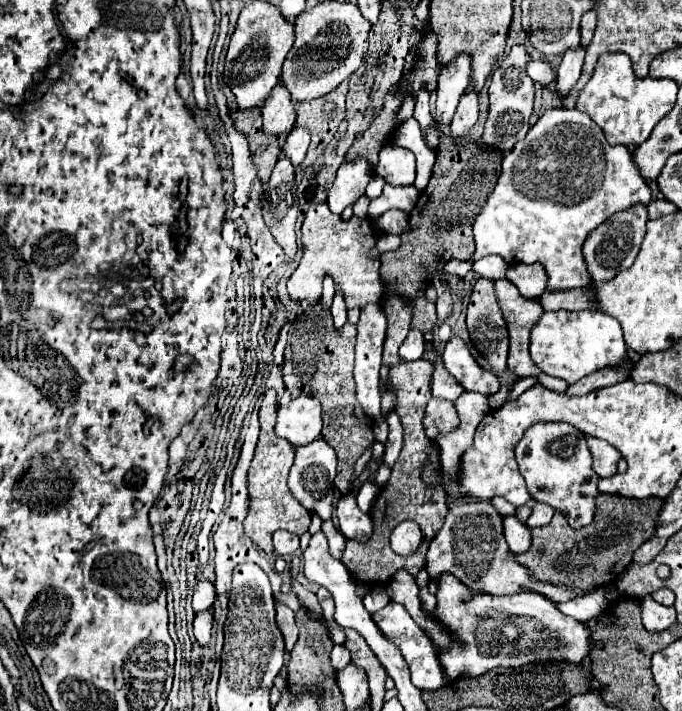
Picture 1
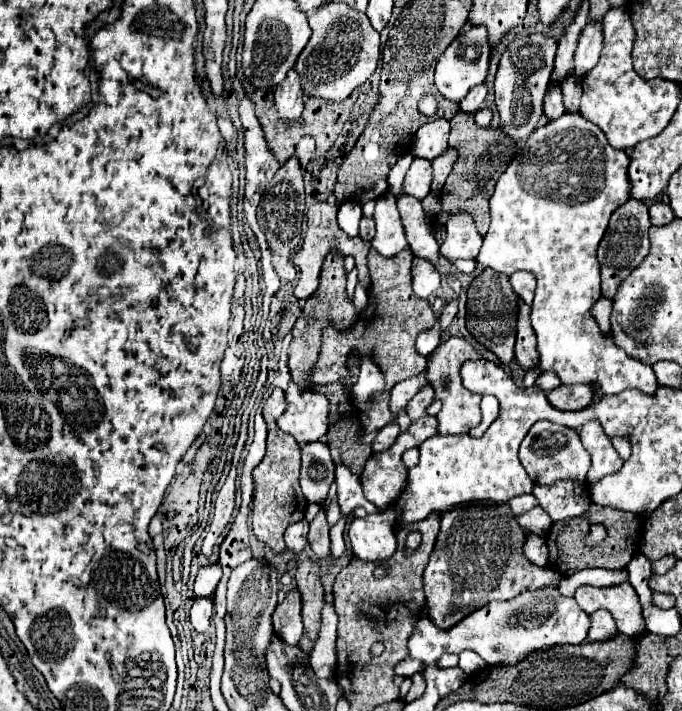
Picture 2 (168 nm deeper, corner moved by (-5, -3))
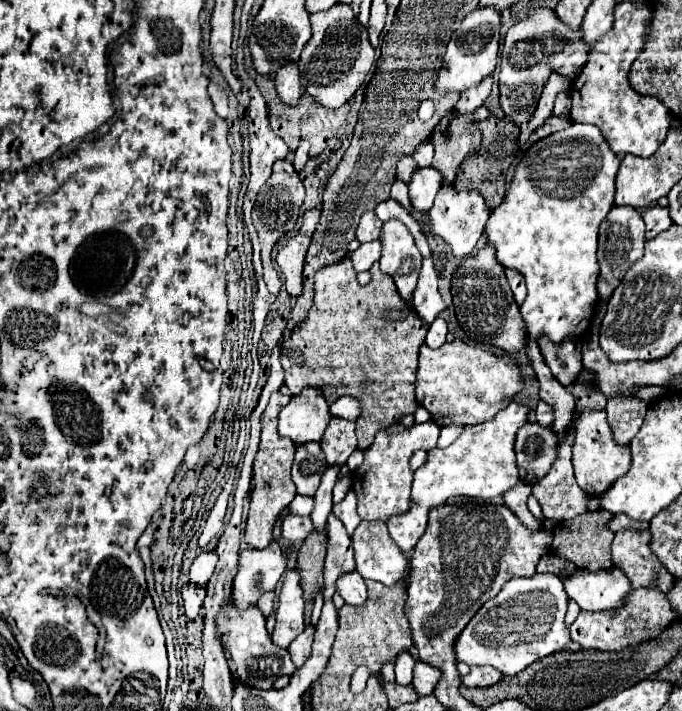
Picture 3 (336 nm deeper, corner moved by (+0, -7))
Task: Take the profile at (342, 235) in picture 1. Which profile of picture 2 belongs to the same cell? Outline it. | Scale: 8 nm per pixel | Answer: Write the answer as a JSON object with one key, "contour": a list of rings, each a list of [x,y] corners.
{"contour":[[[320,202],[320,204],[314,204],[310,206],[308,210],[308,230],[306,230],[306,236],[304,236],[304,242],[300,246],[300,250],[294,254],[292,262],[294,266],[298,268],[298,284],[294,288],[294,296],[298,300],[306,300],[310,298],[316,288],[318,288],[318,278],[320,278],[320,268],[326,260],[326,254],[332,250],[332,248],[338,248],[344,256],[354,256],[356,258],[356,264],[358,264],[358,270],[360,270],[360,276],[358,276],[358,282],[368,288],[370,286],[370,276],[368,276],[368,268],[366,268],[366,256],[368,256],[368,250],[370,250],[370,244],[360,240],[360,238],[350,238],[346,236],[346,232],[342,232],[338,228],[338,222],[336,222],[336,204],[330,204],[330,202]]]}

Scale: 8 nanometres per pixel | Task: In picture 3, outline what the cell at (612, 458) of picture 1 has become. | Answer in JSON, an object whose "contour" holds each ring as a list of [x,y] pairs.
{"contour":[[[589,410],[577,422],[577,436],[573,444],[573,468],[577,484],[583,488],[583,492],[589,492],[589,496],[599,496],[609,484],[613,484],[613,480],[617,480],[617,476],[623,476],[629,470],[629,446],[619,446],[613,442],[611,428],[605,420],[605,410]]]}

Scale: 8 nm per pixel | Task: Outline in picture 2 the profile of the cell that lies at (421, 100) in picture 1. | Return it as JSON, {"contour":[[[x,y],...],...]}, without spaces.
{"contour":[[[434,118],[426,122],[414,136],[410,154],[414,158],[426,158],[434,160],[444,148],[448,148],[448,134],[450,134],[450,124],[444,118]]]}

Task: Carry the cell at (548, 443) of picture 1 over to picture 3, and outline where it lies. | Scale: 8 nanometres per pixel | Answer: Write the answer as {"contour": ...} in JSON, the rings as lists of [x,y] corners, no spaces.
{"contour":[[[529,422],[517,432],[515,454],[519,476],[525,484],[539,482],[555,464],[559,450],[559,438],[553,428]]]}

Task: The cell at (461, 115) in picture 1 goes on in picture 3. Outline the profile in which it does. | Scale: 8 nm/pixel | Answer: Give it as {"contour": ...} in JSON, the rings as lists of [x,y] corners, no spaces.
{"contour":[[[485,78],[481,84],[461,92],[459,102],[455,104],[455,112],[459,112],[459,114],[473,114],[487,100],[489,94],[491,94],[491,78]]]}

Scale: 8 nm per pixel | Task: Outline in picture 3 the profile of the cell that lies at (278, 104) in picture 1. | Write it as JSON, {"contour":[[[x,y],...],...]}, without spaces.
{"contour":[[[285,64],[277,70],[275,90],[277,90],[281,104],[297,106],[297,102],[301,98],[301,82],[299,82],[297,64]]]}

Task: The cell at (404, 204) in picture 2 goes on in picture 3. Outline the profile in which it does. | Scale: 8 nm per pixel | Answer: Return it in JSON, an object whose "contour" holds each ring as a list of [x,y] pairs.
{"contour":[[[397,180],[397,182],[391,186],[391,198],[397,200],[407,212],[413,210],[413,206],[411,206],[411,202],[409,202],[409,196],[407,196],[407,184],[405,184],[405,182]]]}

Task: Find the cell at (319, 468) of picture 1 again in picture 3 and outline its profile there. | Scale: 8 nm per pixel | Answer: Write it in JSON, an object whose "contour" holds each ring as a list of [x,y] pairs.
{"contour":[[[317,442],[299,446],[293,462],[293,482],[297,486],[297,494],[313,496],[319,488],[325,468],[327,468],[327,460]]]}

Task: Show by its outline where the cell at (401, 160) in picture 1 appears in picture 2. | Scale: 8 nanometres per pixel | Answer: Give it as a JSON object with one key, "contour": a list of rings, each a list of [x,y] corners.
{"contour":[[[414,158],[404,180],[404,192],[416,196],[418,200],[424,200],[430,194],[430,184],[432,184],[432,164],[424,158]]]}

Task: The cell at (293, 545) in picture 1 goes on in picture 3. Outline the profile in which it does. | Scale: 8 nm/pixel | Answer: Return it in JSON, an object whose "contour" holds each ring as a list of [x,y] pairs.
{"contour":[[[287,514],[281,526],[281,534],[289,542],[303,542],[311,534],[311,520],[309,516],[295,516]]]}

